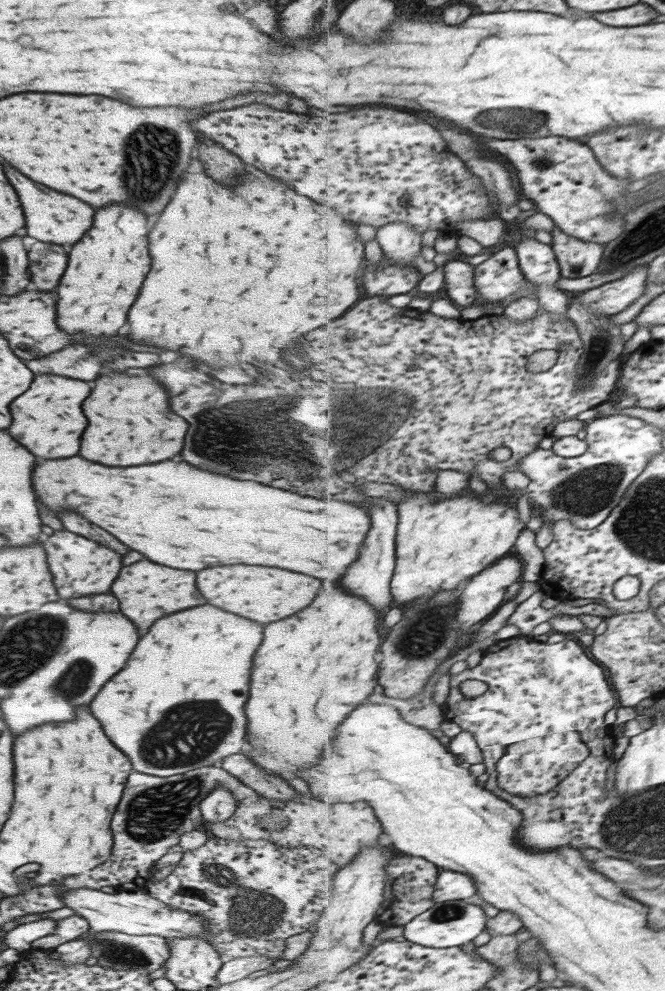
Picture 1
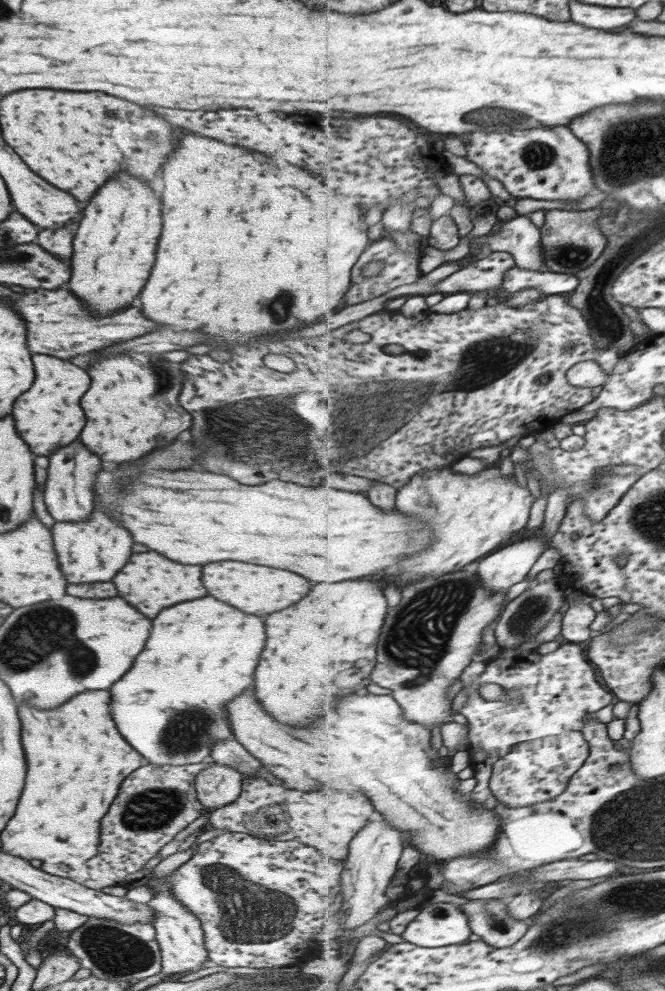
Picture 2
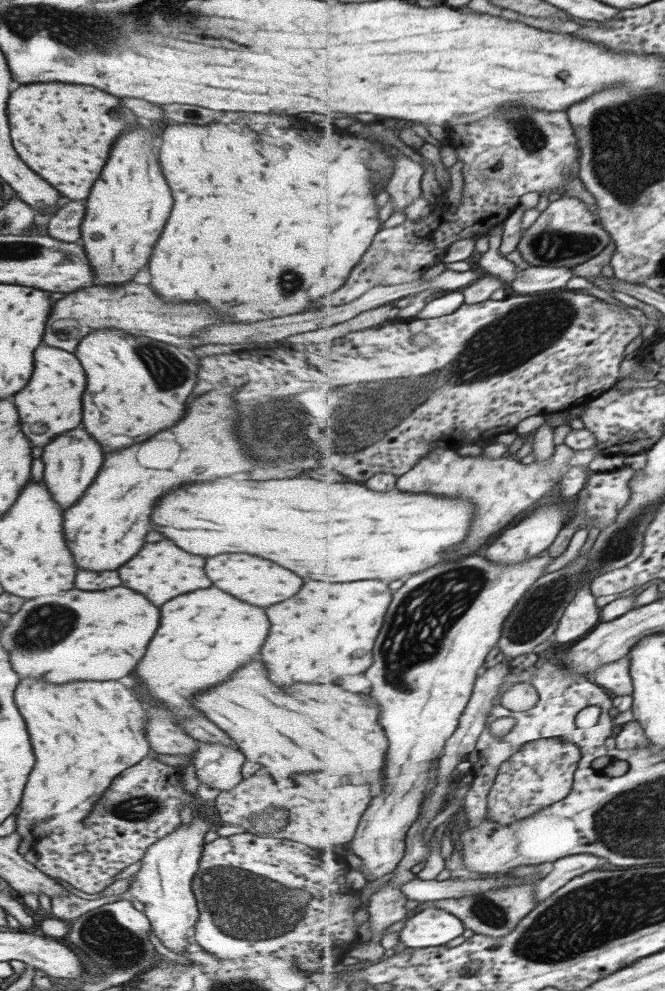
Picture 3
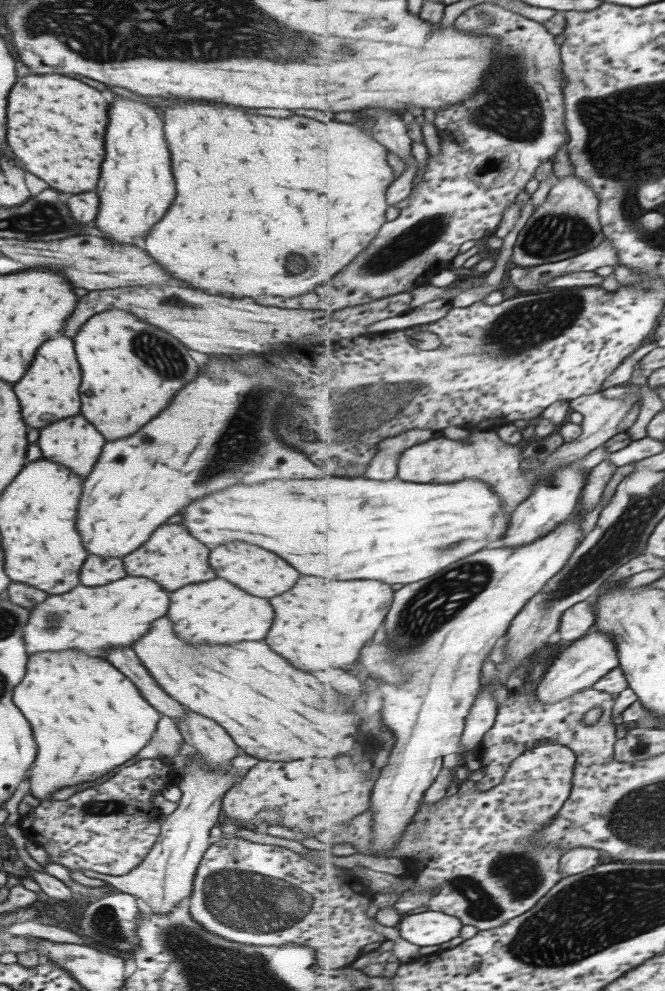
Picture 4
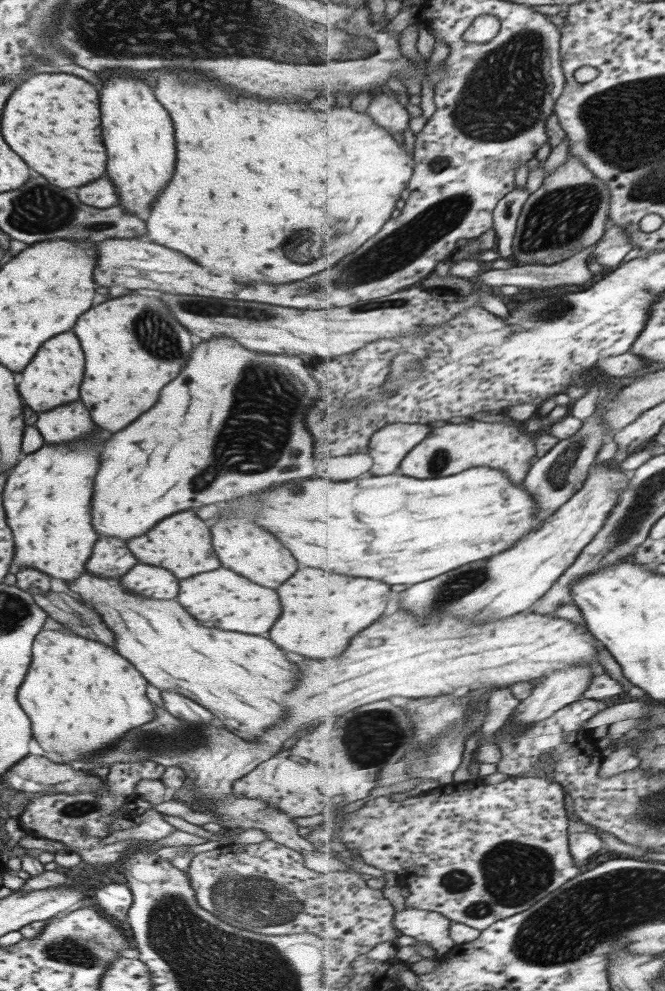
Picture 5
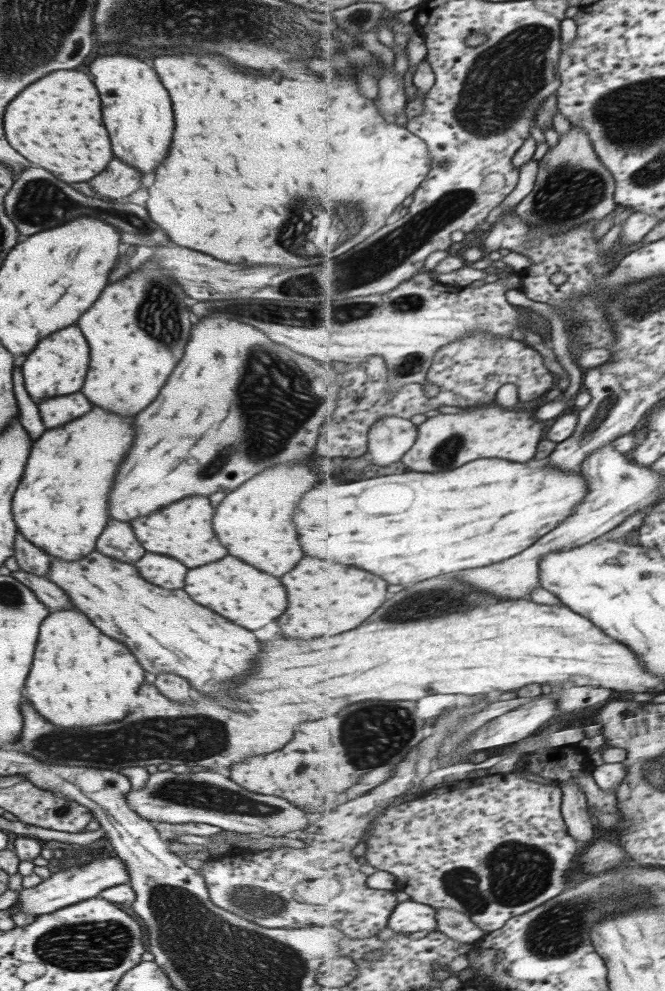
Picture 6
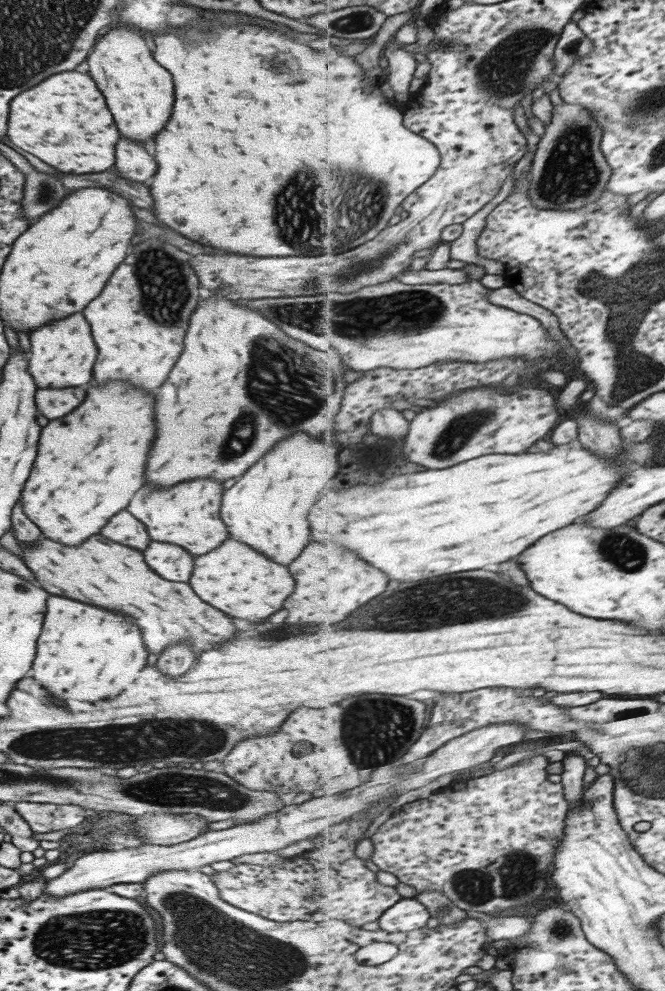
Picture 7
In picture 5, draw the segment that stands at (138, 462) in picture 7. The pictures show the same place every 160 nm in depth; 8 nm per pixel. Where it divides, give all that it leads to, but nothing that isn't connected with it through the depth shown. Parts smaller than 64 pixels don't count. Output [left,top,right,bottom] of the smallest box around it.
[2,428,109,584]

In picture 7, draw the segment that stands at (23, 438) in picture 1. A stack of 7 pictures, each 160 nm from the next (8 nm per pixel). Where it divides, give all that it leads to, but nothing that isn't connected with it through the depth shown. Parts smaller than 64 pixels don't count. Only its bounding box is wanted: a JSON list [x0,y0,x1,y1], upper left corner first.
[27,312,97,388]

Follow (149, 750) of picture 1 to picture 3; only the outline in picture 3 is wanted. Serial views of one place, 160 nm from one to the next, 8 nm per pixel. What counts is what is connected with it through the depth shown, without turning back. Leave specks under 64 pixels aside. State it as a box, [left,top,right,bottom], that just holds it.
[132,586,269,764]

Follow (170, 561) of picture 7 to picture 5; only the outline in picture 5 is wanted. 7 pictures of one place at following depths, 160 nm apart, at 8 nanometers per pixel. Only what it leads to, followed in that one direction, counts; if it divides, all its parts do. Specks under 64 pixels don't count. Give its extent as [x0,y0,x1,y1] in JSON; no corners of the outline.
[120,563,178,599]

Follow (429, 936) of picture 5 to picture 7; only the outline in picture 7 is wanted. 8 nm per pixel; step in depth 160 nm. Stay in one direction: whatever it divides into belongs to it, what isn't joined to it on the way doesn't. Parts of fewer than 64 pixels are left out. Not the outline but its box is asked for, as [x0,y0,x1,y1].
[380,896,432,932]

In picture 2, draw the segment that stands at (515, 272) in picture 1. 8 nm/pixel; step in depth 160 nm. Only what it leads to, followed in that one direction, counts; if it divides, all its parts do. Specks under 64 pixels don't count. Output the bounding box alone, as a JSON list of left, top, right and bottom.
[437,251,516,293]

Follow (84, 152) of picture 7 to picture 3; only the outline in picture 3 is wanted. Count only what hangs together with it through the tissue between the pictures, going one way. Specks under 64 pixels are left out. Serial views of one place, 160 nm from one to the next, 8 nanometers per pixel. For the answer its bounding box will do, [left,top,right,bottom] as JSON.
[7,84,137,200]

